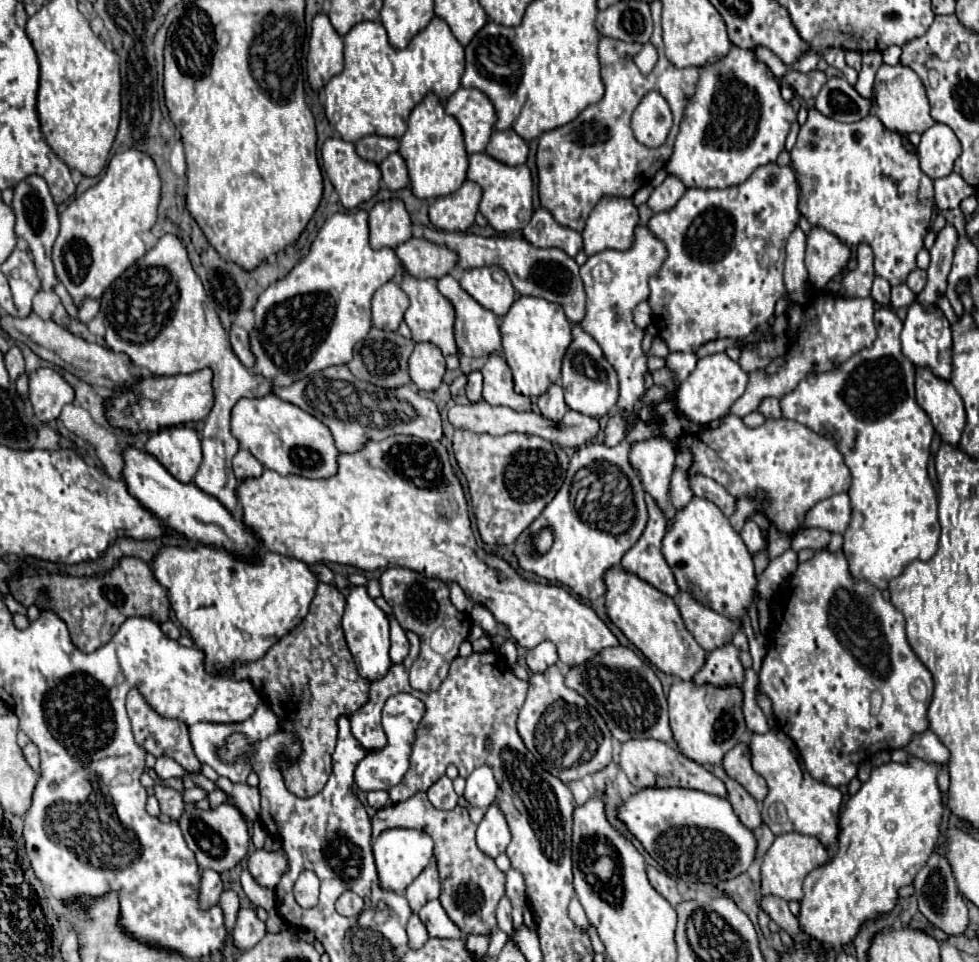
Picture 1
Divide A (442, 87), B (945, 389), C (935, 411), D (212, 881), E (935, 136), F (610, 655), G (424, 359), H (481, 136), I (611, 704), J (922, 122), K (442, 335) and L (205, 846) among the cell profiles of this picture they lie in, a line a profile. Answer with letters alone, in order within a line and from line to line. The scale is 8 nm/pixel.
A
B C
D
E
F I
G
H
J
K
L

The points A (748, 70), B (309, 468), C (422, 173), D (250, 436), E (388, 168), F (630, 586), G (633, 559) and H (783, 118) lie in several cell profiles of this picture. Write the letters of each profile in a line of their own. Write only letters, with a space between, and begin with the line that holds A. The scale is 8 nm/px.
A H
B D
C
E
F
G

